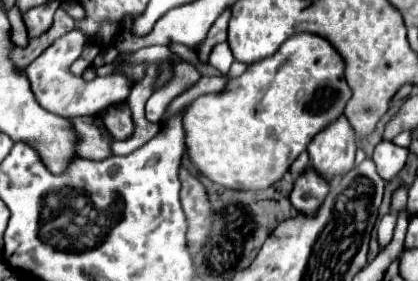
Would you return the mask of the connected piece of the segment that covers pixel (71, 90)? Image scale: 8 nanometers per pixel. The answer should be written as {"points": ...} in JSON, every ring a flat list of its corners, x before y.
{"points":[[72,31,72,33,64,35,62,39,56,39,56,43,52,47,48,47,38,59,34,59,24,69,26,77,30,79,32,91,36,95,36,101,46,111,50,111,54,115,62,115,62,117,80,117,80,115,96,113,112,103,124,101,130,95,130,87,134,81,126,79,120,73,112,73,108,77,98,77,98,79,92,79,90,83,84,81,82,77,74,77,70,73,71,64,80,57,87,42,86,37,80,31]]}

